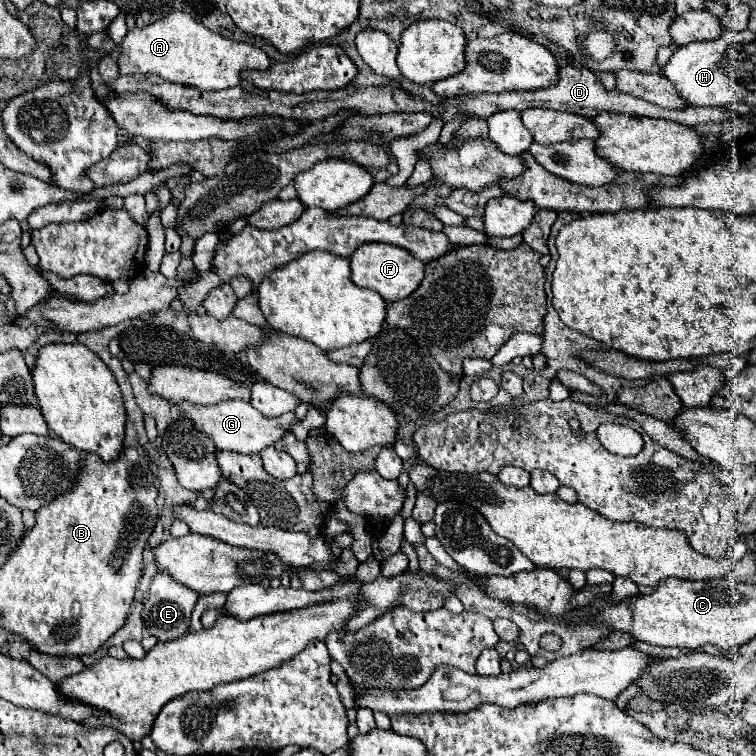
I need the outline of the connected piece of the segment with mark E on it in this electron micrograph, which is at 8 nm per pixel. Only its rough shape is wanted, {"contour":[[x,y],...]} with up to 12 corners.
{"contour":[[153,578],[145,626],[161,642],[189,630],[197,592]]}

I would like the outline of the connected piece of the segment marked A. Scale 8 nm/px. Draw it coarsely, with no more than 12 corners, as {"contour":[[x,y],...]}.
{"contour":[[187,12],[133,28],[121,74],[201,92],[241,84],[273,60]]}

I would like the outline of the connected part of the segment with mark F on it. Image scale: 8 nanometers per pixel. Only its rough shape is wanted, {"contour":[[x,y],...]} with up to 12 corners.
{"contour":[[381,242],[353,252],[351,280],[403,300],[425,278],[425,262]]}

